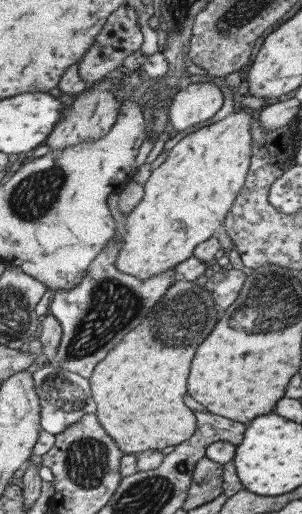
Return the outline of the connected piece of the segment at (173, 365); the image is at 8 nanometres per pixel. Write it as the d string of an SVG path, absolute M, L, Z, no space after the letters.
M176 281L153 307L145 321L137 329L127 333L109 351L105 360L94 367L89 384L94 403L97 405L97 419L103 430L113 438L117 448L125 454L177 446L197 431L195 413L183 403L183 395L187 391L187 373L197 345L211 333L211 329L219 321L219 317L215 315L216 305L199 281Z

